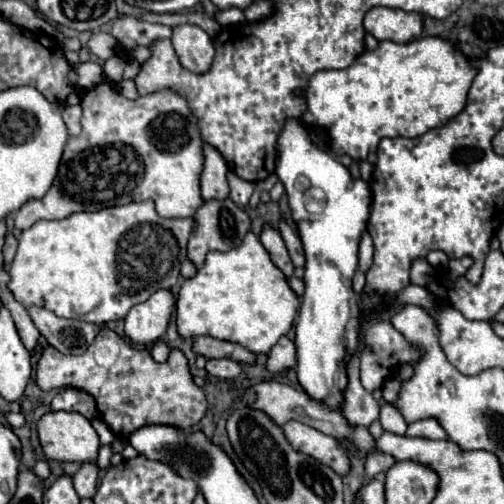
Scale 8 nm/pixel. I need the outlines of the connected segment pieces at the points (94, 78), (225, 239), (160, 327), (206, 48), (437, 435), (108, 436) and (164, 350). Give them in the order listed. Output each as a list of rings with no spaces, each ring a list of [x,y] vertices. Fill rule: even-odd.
[[[84,62],[84,64],[78,64],[74,70],[78,74],[78,84],[82,88],[86,88],[86,90],[96,86],[98,82],[106,80],[104,70],[102,70],[102,66],[98,62]]]
[[[230,198],[202,202],[200,210],[196,210],[196,214],[194,214],[194,222],[196,222],[196,226],[188,238],[188,258],[194,262],[196,268],[200,268],[204,264],[206,254],[210,250],[226,252],[226,250],[238,246],[250,228],[248,214],[240,206],[236,206]]]
[[[158,290],[150,296],[150,300],[136,304],[128,312],[124,320],[124,334],[134,346],[152,346],[156,340],[160,340],[160,336],[164,336],[172,306],[174,298],[170,290]]]
[[[192,24],[176,26],[172,34],[172,44],[180,58],[180,64],[194,74],[208,72],[208,68],[214,62],[216,50],[212,38],[198,26]]]
[[[426,418],[426,420],[418,420],[418,422],[410,424],[406,436],[420,436],[420,438],[430,438],[430,440],[446,440],[448,438],[444,428],[434,418]]]
[[[94,419],[91,423],[99,435],[101,445],[110,444],[115,440],[116,436],[113,432],[111,432],[110,428],[107,425],[100,425],[105,424],[104,422],[98,419]]]
[[[156,342],[152,348],[150,348],[150,354],[156,362],[166,362],[168,360],[168,354],[170,354],[170,348],[164,344],[164,342]]]

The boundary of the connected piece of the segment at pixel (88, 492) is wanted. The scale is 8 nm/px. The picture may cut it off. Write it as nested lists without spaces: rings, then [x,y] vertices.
[[[82,464],[80,470],[72,476],[76,494],[80,498],[92,498],[96,492],[96,480],[98,480],[98,468],[94,464]]]

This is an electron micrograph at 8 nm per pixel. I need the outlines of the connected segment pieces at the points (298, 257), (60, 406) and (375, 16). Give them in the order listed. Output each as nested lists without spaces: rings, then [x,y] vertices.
[[[280,220],[278,230],[280,230],[282,240],[284,240],[286,248],[288,248],[288,254],[290,254],[290,258],[292,258],[292,264],[294,264],[296,268],[304,268],[306,260],[304,260],[304,250],[302,250],[302,242],[300,242],[298,234],[296,234],[284,220]]]
[[[64,388],[62,392],[58,392],[54,396],[54,400],[50,402],[50,410],[58,412],[58,410],[68,410],[68,412],[78,412],[82,416],[86,416],[88,420],[92,420],[96,416],[96,402],[94,398],[84,392],[84,390],[76,390],[76,388]]]
[[[376,6],[364,16],[364,28],[376,40],[408,42],[422,32],[422,18],[414,12]]]

